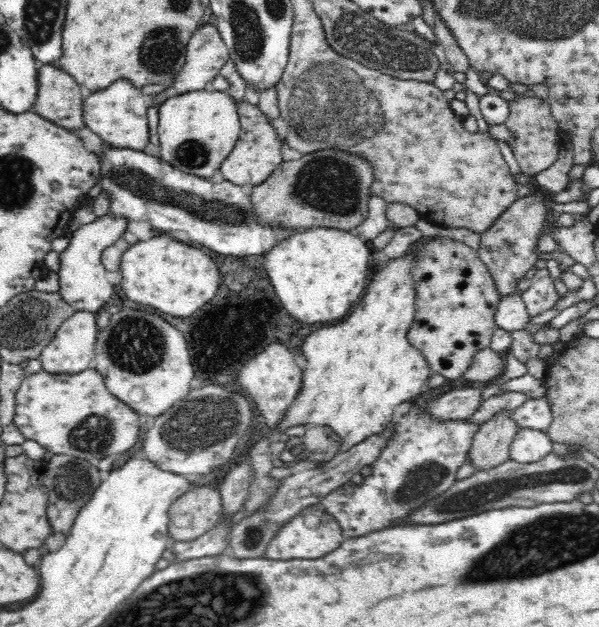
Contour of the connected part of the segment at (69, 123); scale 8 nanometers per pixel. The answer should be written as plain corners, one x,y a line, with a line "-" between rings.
44,64
38,69
38,96
33,111
66,130
80,130
86,128
83,118
85,94
82,86
65,70
60,69
56,64

